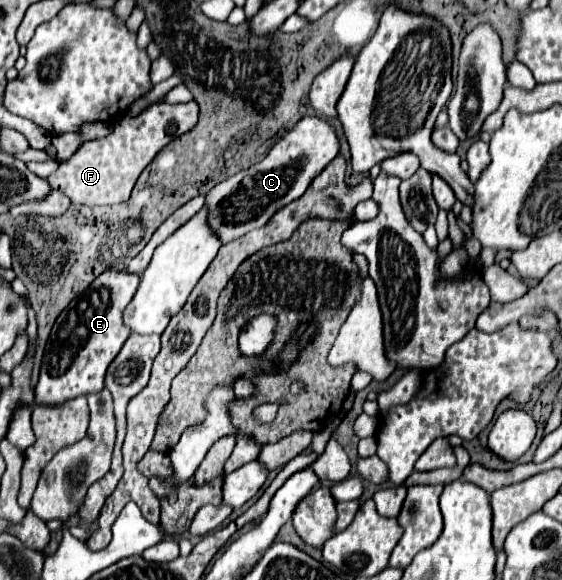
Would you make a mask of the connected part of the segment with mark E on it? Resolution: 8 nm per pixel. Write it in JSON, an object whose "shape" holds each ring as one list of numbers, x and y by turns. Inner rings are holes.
{"shape":[[104,271,96,281,74,299,56,319,44,349,40,379,34,387,34,405,58,405,78,395,90,395,104,389,104,375,112,359,122,349,130,329,122,323,122,311,138,289,138,275,126,271]]}

